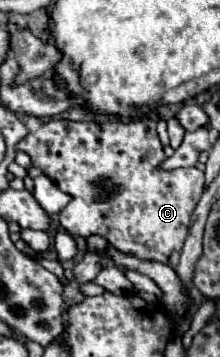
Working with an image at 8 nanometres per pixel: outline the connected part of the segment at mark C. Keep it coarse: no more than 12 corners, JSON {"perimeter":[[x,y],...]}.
{"perimeter":[[48,120],[16,146],[70,236],[176,268],[204,192],[156,122]]}

